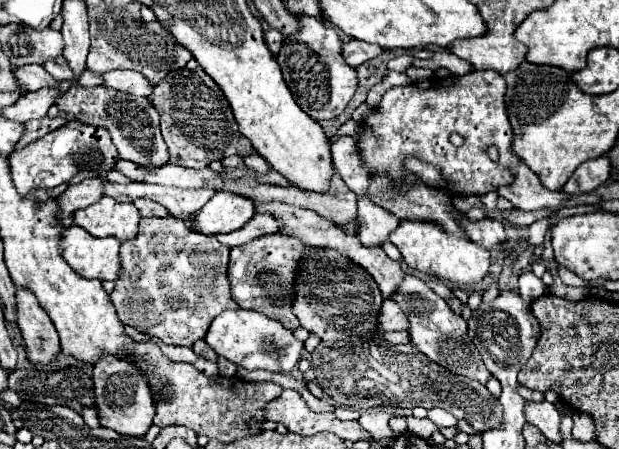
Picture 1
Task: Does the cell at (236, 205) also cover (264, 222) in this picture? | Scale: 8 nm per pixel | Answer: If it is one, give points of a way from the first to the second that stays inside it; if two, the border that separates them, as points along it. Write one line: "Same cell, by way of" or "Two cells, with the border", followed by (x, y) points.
Two cells, with the border (216, 236), (217, 234), (231, 233), (244, 228), (246, 223), (249, 223), (257, 212)

